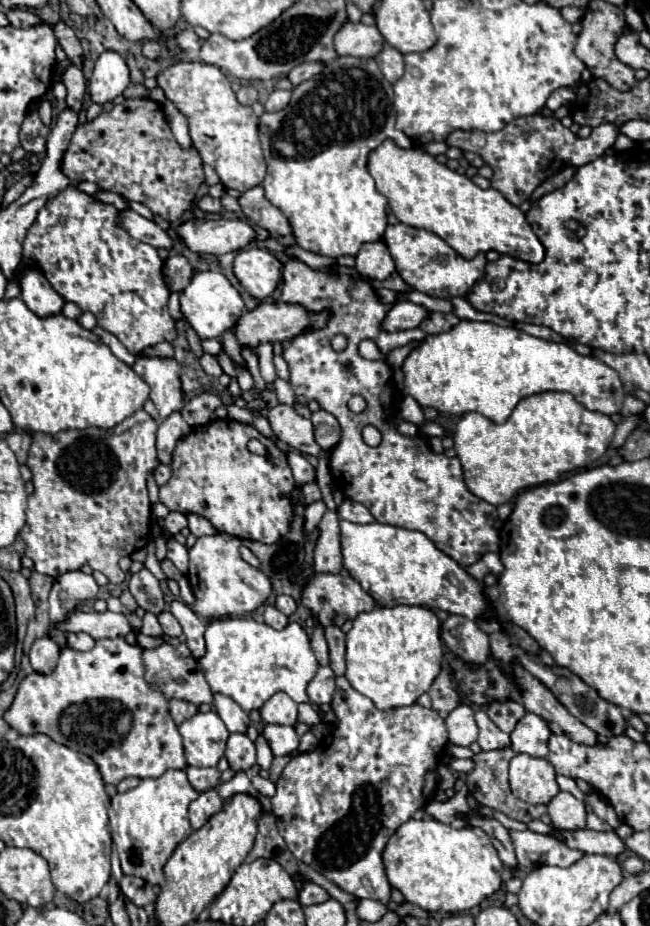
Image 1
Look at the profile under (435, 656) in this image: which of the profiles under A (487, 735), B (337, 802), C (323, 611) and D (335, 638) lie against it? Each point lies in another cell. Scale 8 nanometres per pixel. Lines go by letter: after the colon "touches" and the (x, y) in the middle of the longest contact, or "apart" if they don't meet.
A: apart
B: touches (371, 699)
C: touches (363, 611)
D: touches (345, 654)

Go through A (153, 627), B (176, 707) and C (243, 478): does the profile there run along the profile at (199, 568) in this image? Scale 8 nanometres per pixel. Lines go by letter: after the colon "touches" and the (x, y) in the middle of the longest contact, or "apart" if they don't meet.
A: apart
B: apart
C: touches (230, 534)

